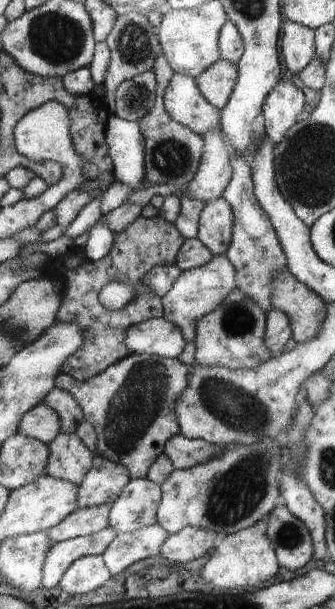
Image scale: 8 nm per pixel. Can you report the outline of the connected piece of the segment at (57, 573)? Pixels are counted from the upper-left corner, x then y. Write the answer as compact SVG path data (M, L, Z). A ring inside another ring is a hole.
M112 527L104 529L93 535L81 536L52 545L48 553L47 562L44 563L44 578L41 588L55 589L68 569L77 560L88 555L104 554L112 546L119 532Z

